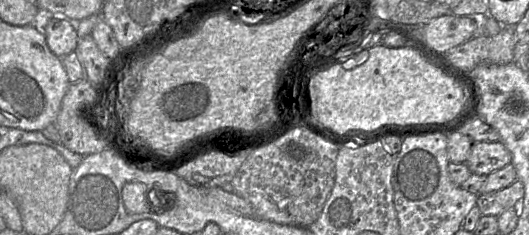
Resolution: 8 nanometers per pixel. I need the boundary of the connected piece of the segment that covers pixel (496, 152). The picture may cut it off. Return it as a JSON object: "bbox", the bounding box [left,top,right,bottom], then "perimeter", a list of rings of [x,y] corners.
{"bbox":[465,141,511,175],"perimeter":[[[501,141],[475,142],[465,164],[473,174],[488,175],[510,164],[511,161],[511,152]]]}

